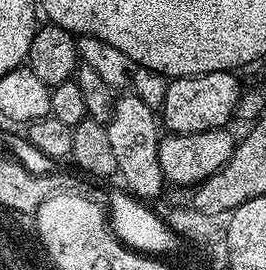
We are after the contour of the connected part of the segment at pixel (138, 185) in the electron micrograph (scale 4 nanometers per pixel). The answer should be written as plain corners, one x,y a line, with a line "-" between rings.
120,95
116,98
116,106
112,108
106,128
110,135
110,148
114,150
118,177
128,184
124,184
127,192
144,203
154,202
152,200
166,189
164,172
158,163
158,147
162,133
158,128
157,114
135,95

